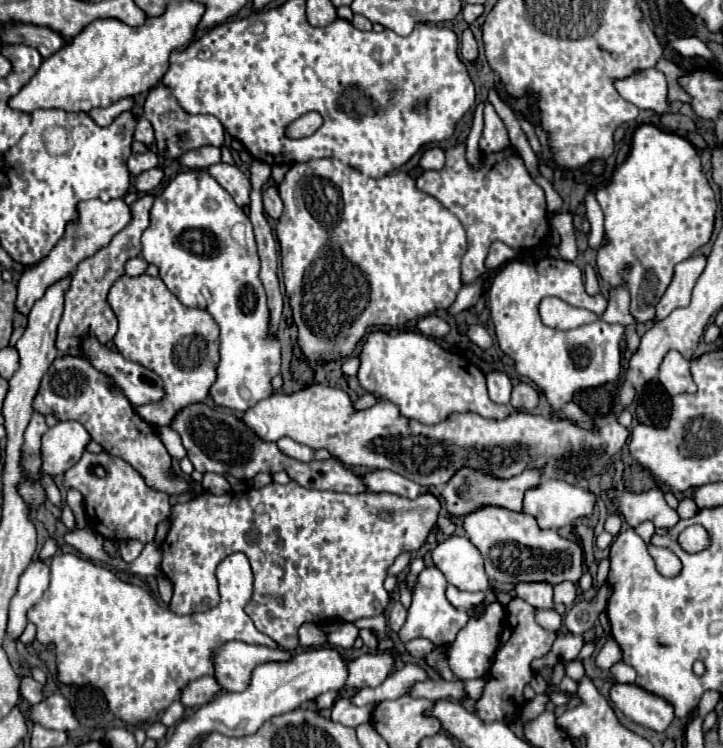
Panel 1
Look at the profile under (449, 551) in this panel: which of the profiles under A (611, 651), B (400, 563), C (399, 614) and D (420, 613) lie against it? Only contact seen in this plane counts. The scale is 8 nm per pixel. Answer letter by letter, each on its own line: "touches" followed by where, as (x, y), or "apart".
A: apart
B: apart
C: apart
D: touches (442, 574)

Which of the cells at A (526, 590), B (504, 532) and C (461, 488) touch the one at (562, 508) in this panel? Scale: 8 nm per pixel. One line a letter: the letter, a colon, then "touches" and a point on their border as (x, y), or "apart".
A: apart
B: touches (537, 522)
C: touches (525, 494)

